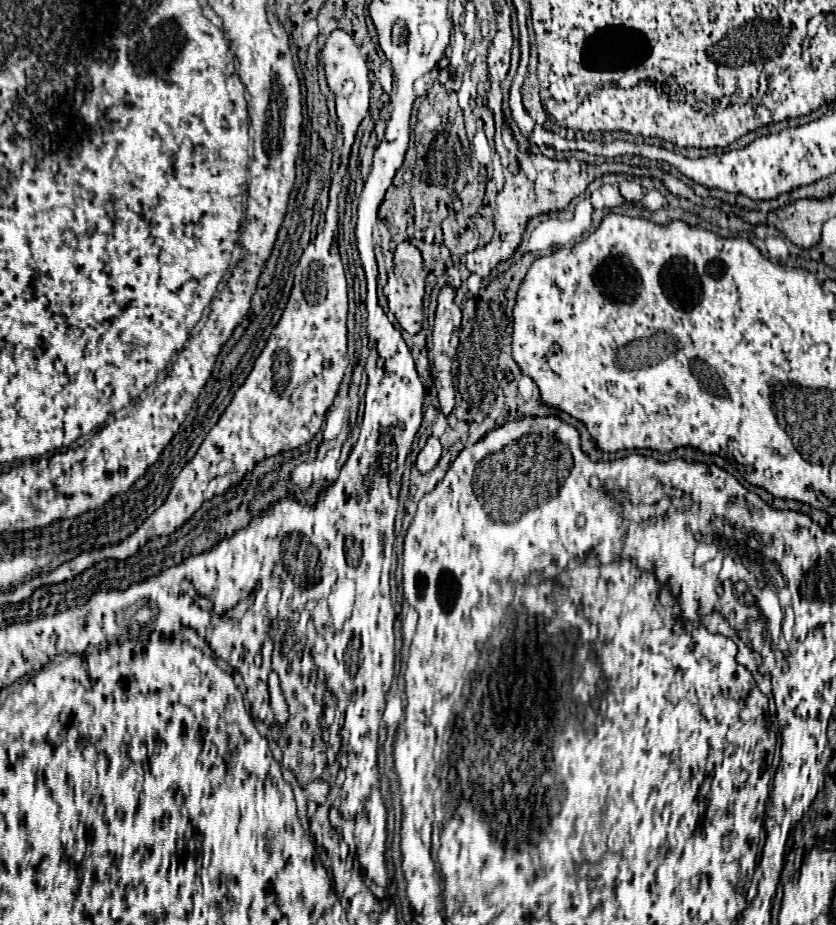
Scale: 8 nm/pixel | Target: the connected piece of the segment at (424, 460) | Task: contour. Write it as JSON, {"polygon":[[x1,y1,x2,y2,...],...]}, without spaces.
{"polygon":[[440,442,438,444,432,444,432,446,436,447,424,446,417,456,415,465,422,474,428,472,428,470,432,470,441,458,443,448,440,446]]}

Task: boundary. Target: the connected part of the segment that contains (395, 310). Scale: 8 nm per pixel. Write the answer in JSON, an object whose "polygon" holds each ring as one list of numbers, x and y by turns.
{"polygon":[[410,242,398,244,394,252,394,270,388,278,388,306,402,330,418,334,422,328,422,298,426,272,420,250]]}

